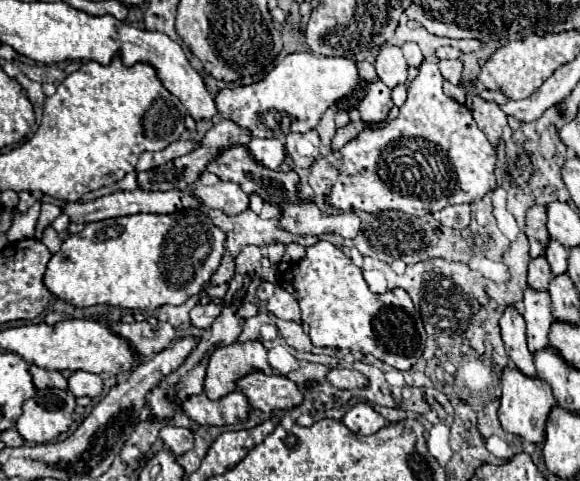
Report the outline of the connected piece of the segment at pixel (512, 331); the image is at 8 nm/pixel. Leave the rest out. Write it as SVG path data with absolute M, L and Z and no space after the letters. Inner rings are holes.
M508 307L500 319L500 329L502 329L502 339L506 345L506 353L516 365L518 371L522 371L526 377L536 377L534 369L534 359L532 353L526 347L526 323L524 317L514 309Z

